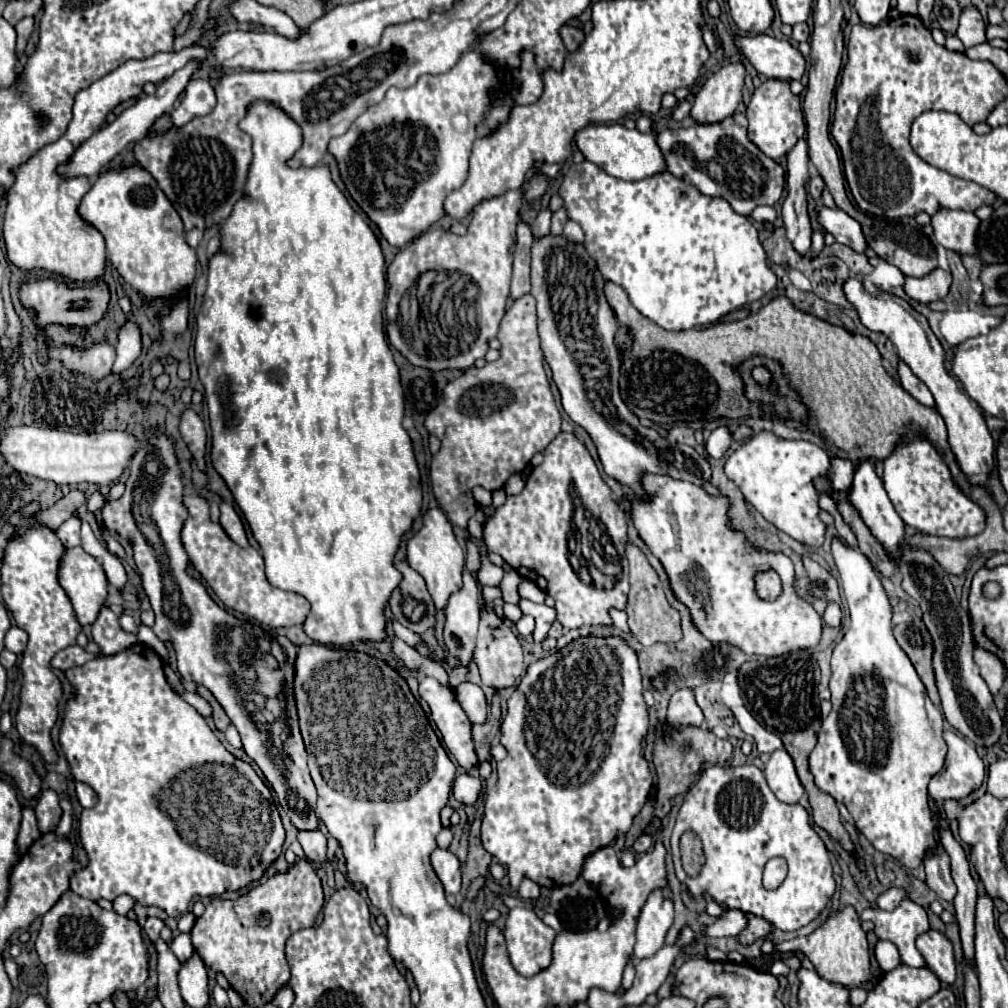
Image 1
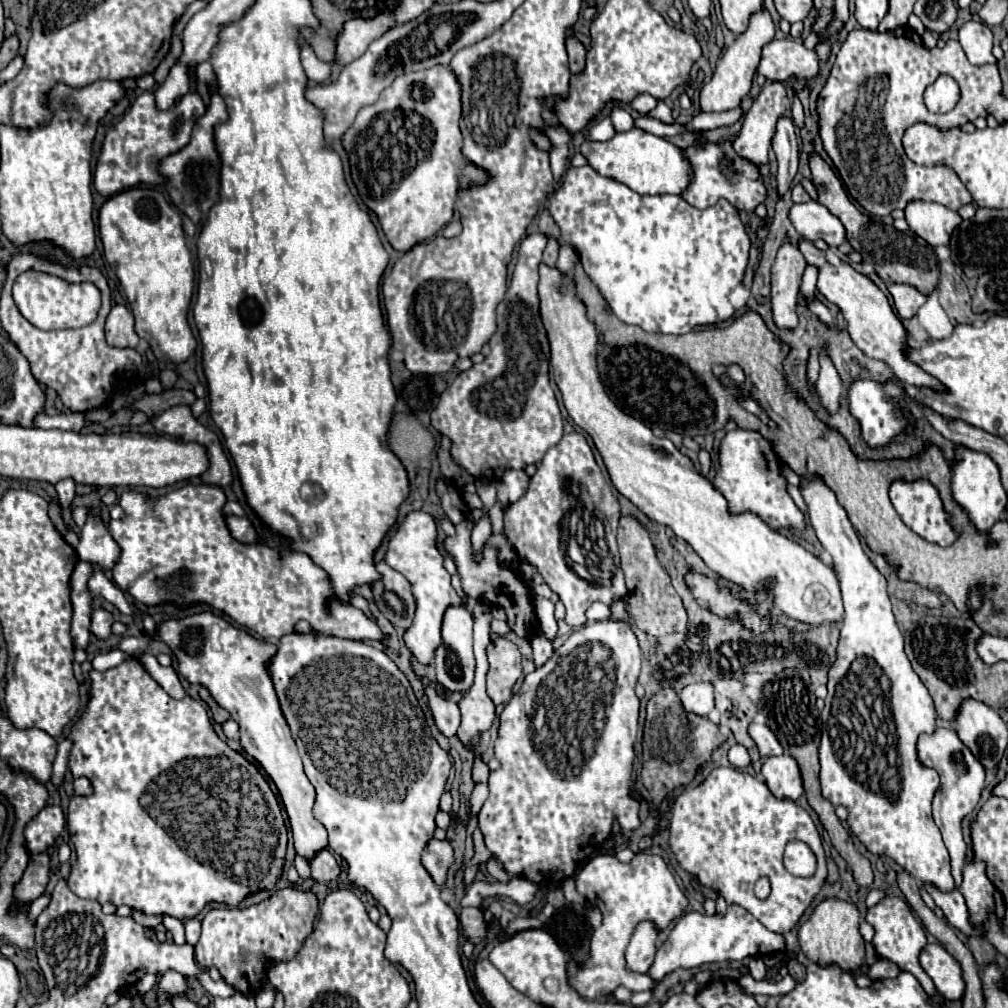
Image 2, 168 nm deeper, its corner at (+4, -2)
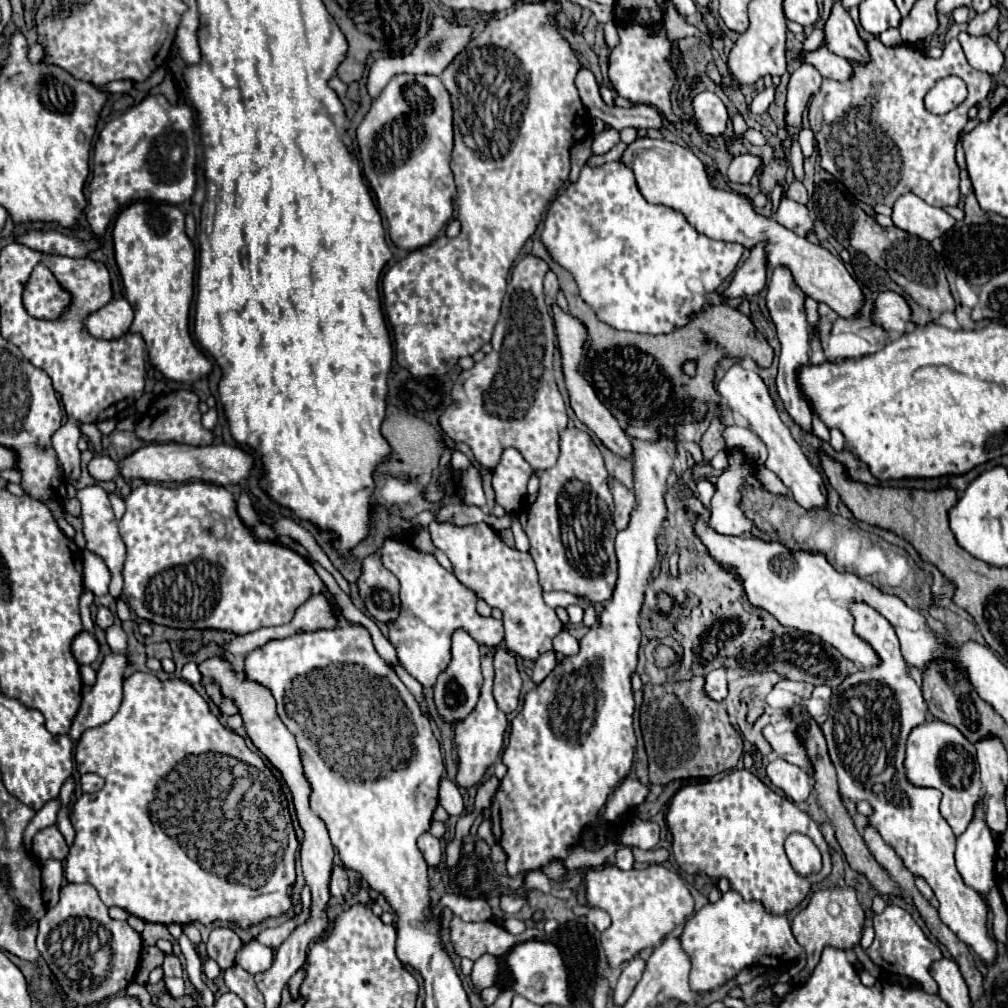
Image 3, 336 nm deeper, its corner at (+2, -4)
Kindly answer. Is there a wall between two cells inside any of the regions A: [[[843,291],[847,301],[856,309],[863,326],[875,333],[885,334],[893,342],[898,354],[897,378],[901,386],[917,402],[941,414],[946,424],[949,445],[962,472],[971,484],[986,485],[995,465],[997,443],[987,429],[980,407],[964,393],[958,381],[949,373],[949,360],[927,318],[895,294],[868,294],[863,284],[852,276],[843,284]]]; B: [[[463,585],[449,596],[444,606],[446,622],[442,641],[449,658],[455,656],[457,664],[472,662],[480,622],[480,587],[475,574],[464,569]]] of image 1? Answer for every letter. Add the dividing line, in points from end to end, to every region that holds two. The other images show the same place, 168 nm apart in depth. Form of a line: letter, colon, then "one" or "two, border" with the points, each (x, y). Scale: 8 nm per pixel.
A: two, border (898, 359), (926, 385), (936, 408)
B: one

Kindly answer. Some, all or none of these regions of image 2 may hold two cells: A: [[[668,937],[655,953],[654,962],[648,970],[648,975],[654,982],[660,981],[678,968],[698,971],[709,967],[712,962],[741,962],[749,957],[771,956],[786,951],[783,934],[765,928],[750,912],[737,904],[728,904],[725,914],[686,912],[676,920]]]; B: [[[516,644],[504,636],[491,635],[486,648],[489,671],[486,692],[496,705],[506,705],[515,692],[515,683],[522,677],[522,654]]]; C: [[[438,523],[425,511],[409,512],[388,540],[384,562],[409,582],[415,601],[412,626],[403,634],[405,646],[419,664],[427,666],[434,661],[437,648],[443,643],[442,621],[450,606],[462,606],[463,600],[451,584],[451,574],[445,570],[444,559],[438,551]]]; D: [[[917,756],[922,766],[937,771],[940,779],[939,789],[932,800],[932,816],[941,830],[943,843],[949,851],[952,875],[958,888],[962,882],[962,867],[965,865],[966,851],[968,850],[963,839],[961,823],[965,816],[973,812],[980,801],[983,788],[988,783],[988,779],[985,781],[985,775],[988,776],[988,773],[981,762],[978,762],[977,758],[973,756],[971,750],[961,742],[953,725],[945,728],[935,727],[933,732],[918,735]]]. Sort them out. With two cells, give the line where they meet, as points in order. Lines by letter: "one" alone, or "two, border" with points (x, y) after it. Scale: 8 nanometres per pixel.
A: one
B: one
C: one
D: one

